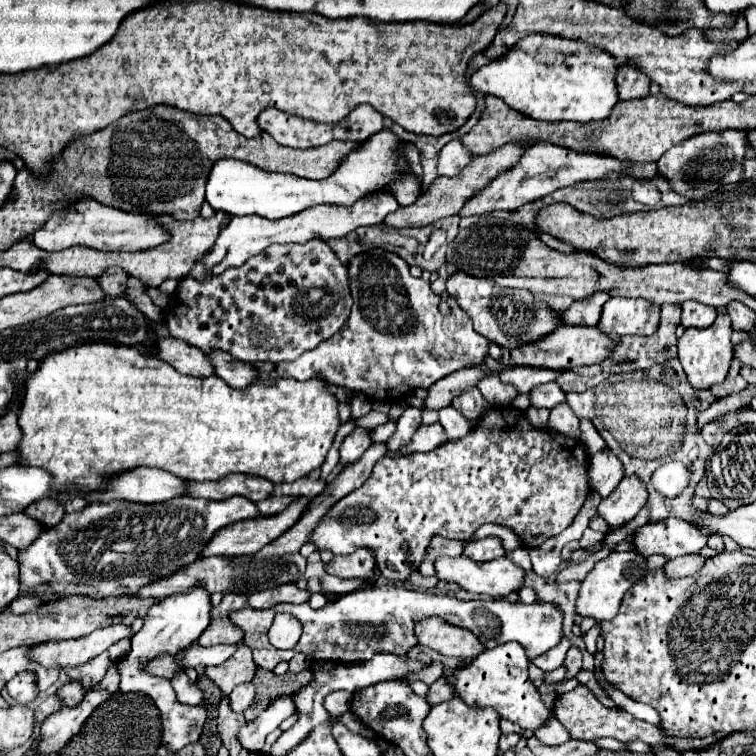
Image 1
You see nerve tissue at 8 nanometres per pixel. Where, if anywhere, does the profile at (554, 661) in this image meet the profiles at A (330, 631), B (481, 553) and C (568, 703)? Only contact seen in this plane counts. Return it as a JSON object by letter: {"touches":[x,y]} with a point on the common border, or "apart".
{"A":{"touches":[548,649]},"B":"apart","C":"apart"}

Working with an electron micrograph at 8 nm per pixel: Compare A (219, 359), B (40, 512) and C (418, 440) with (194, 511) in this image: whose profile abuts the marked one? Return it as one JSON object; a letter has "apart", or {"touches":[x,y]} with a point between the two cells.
{"A":"apart","B":{"touches":[57,524]},"C":"apart"}

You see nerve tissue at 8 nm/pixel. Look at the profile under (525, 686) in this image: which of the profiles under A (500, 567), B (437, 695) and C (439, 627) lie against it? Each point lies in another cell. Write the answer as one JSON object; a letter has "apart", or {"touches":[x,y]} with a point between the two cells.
{"A":"apart","B":{"touches":[451,685]},"C":{"touches":[479,654]}}

